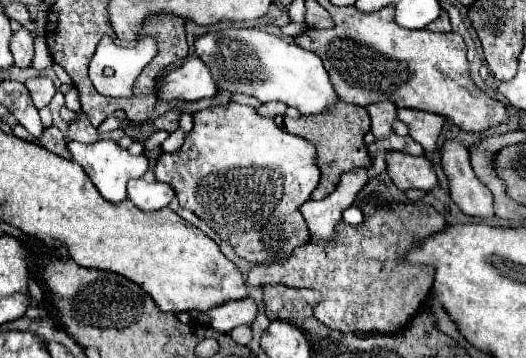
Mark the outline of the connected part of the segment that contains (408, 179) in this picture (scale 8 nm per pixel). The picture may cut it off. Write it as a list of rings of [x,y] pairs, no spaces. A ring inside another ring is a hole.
[[[390,152],[390,154],[386,154],[386,170],[388,170],[388,176],[392,178],[392,182],[400,190],[420,188],[420,190],[428,192],[438,182],[432,162],[426,156]]]

